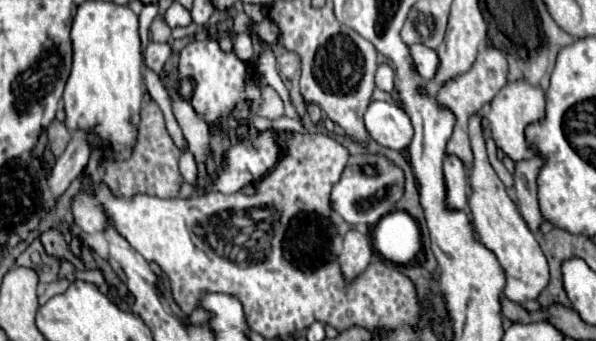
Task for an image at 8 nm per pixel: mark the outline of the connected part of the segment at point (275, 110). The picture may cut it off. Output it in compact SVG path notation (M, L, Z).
M266 86L262 92L262 106L258 110L258 116L264 116L268 120L278 120L284 116L284 104L270 86Z

